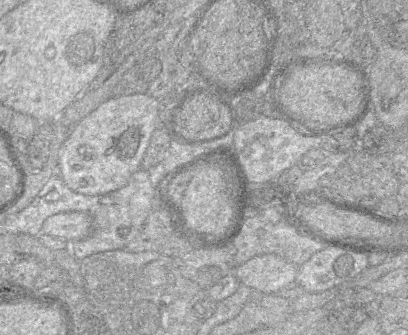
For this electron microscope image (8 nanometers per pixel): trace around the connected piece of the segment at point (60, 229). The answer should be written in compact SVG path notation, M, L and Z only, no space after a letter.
M70 211L48 217L42 225L41 233L64 239L70 243L86 238L91 231L92 219L88 214Z

